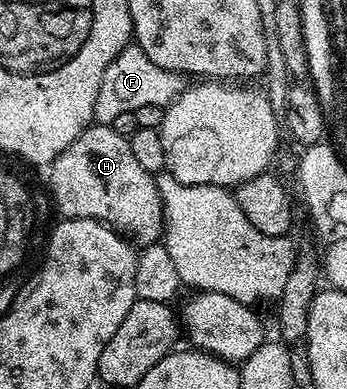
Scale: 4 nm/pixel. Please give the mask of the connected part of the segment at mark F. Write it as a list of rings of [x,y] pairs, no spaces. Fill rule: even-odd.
[[[136,45],[124,47],[120,55],[116,55],[107,65],[103,73],[103,81],[99,85],[99,97],[95,97],[94,120],[101,125],[111,125],[115,117],[123,113],[131,113],[143,109],[143,105],[159,105],[166,108],[183,90],[182,76],[174,71],[159,69],[147,53]]]

